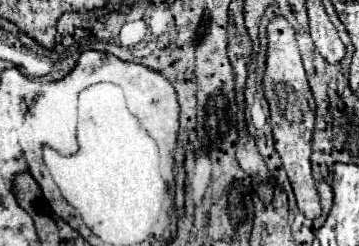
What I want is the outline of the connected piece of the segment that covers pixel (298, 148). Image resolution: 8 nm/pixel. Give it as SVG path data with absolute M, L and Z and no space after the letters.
M274 17L268 23L268 53L266 53L266 71L264 71L264 95L270 105L270 125L274 133L274 147L282 159L282 167L288 173L292 183L298 209L314 219L320 215L320 197L314 187L310 171L310 141L314 131L314 99L304 75L302 59L294 39L294 29L284 17Z

